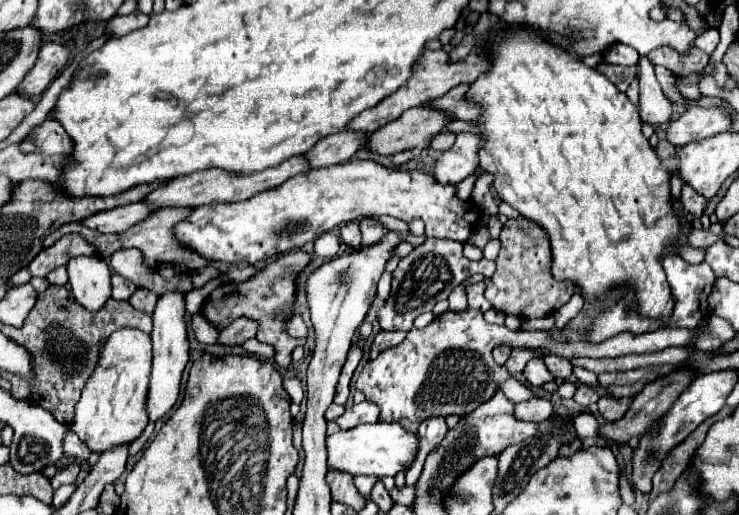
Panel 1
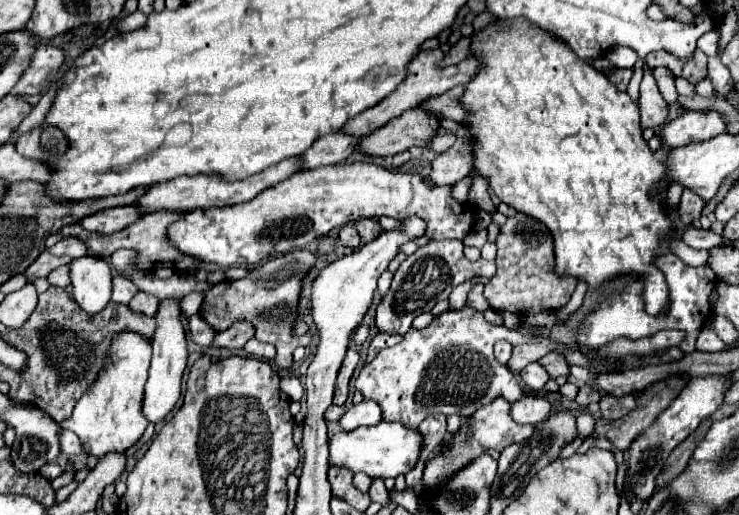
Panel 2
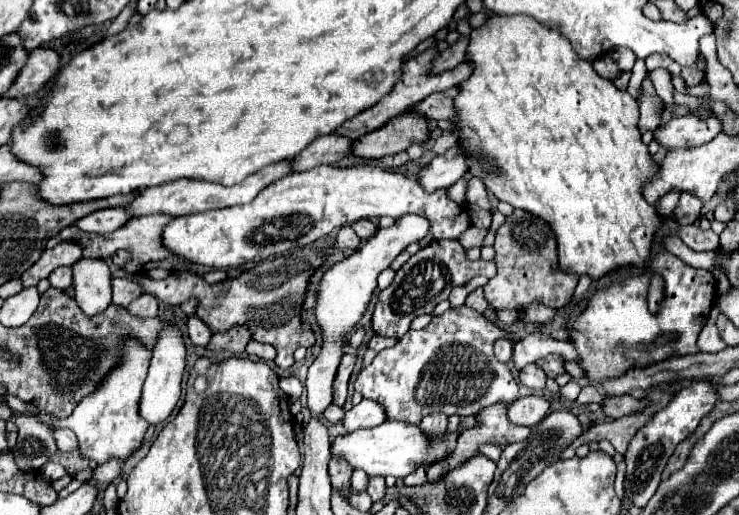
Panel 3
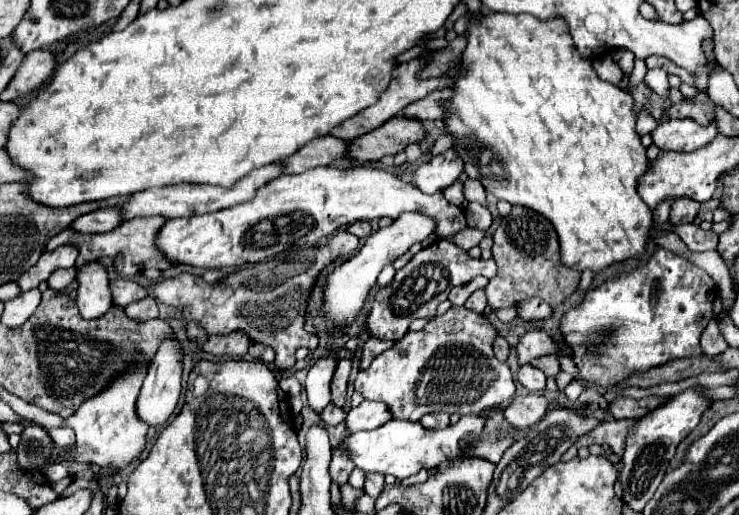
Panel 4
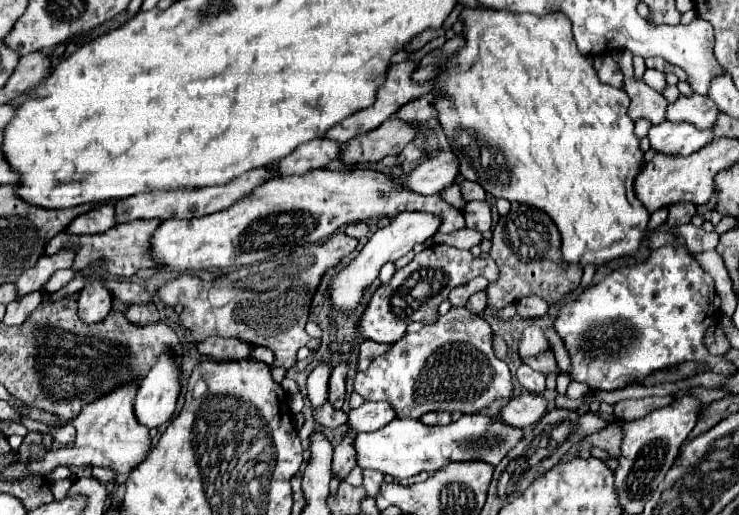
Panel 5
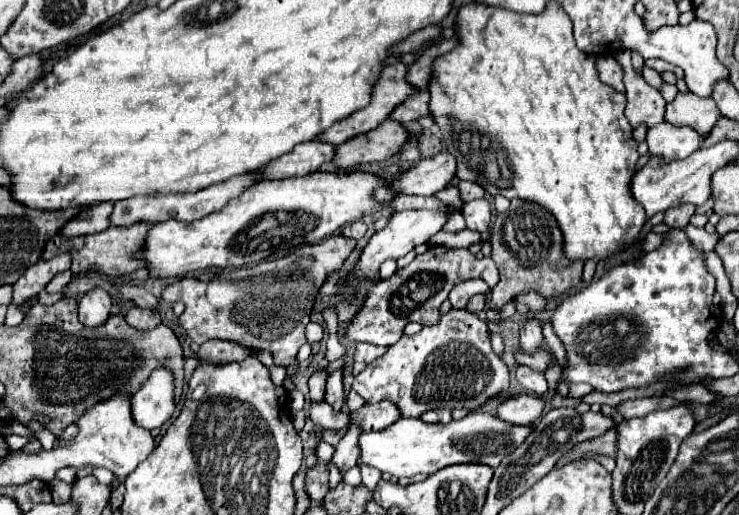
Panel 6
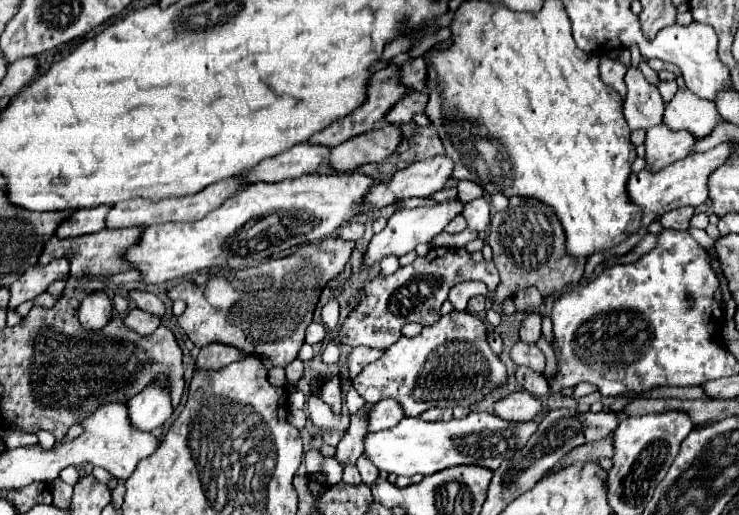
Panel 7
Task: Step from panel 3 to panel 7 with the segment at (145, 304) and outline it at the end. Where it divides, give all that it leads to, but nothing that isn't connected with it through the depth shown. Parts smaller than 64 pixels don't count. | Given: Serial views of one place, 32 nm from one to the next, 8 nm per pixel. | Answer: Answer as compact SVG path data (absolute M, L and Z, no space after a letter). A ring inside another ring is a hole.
M140 308L130 310L128 316L124 318L124 324L128 328L132 328L134 332L138 332L138 334L150 334L150 332L154 332L160 326L160 322L162 320L158 316L150 314L146 310L140 310Z

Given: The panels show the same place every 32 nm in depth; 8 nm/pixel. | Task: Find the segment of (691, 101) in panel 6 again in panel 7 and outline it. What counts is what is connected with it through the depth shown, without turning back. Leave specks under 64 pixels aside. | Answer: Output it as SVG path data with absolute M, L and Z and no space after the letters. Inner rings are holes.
M678 90L676 96L666 102L664 122L672 130L690 130L696 138L704 138L722 120L716 104L692 94L690 90Z

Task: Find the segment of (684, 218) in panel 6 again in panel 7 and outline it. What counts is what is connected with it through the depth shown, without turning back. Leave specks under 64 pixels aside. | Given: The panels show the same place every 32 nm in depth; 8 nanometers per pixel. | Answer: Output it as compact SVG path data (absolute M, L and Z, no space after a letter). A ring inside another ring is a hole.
M678 208L678 210L672 210L672 212L666 212L662 218L660 218L660 224L664 228L676 228L676 230L686 230L690 226L690 218L694 214L694 208Z

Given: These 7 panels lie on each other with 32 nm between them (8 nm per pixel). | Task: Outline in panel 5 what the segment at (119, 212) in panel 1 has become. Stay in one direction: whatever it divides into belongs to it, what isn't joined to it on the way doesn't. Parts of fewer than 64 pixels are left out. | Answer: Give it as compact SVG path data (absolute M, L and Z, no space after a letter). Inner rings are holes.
M104 204L98 206L82 216L78 216L76 220L70 222L70 226L66 228L66 232L74 232L74 234L94 234L94 232L106 232L110 228L114 228L114 206Z

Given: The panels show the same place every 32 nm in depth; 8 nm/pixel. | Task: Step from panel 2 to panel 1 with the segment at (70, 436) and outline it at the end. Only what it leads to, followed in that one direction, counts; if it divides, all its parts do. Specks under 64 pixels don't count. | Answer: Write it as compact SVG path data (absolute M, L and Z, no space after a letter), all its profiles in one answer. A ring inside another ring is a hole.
M68 432L66 442L64 442L64 450L68 456L79 457L83 460L87 460L92 453L74 432Z

